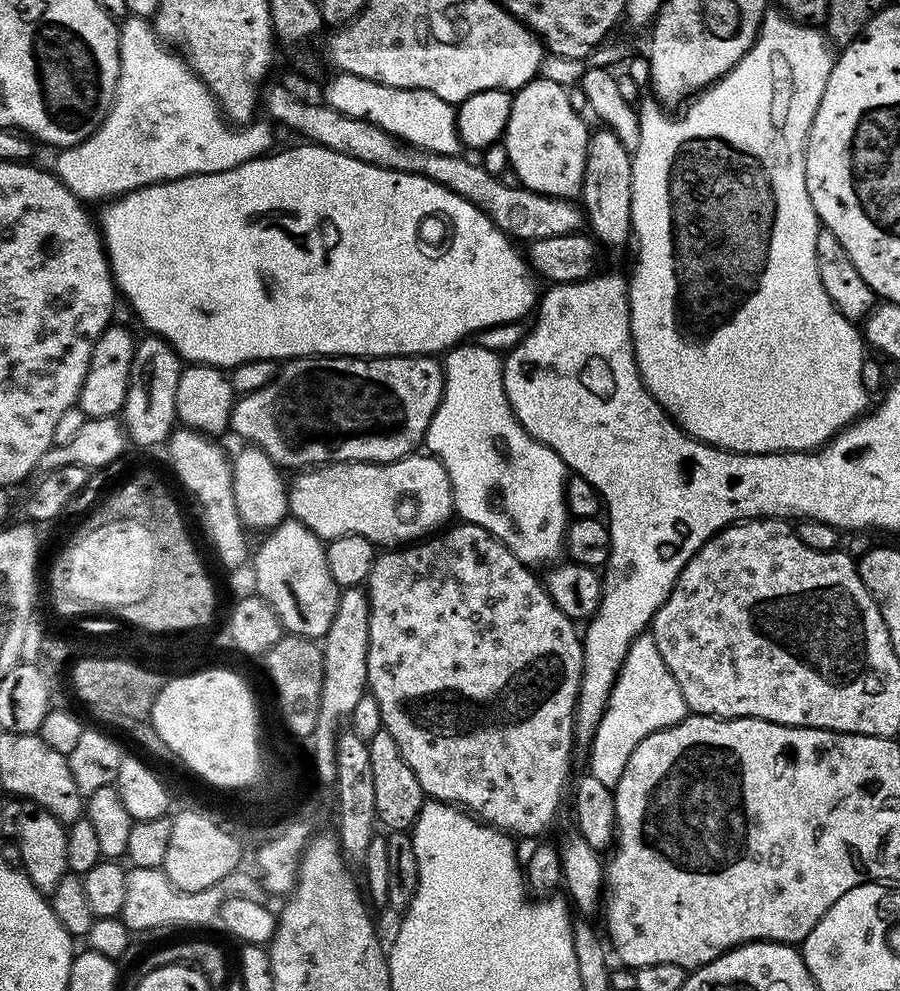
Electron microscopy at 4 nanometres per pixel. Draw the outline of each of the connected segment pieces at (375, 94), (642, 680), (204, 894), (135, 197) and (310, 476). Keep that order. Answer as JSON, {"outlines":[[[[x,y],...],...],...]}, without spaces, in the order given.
{"outlines":[[[[333,75],[333,80],[322,88],[323,103],[350,118],[358,118],[386,130],[407,144],[430,150],[434,154],[457,155],[462,145],[456,129],[456,108],[450,102],[421,88],[391,88],[366,78]]],[[[651,634],[637,636],[626,654],[626,662],[622,662],[622,670],[612,687],[608,705],[598,722],[592,744],[586,750],[587,771],[606,787],[615,789],[638,742],[642,742],[642,738],[650,738],[650,734],[658,730],[682,722],[687,715],[689,710],[682,698],[682,690],[678,690],[674,674],[666,670],[666,662],[662,662],[662,654],[658,654],[654,638]]],[[[129,867],[126,878],[126,902],[122,906],[120,916],[129,932],[139,934],[139,932],[148,932],[151,928],[172,928],[175,924],[180,928],[196,928],[199,924],[208,924],[211,920],[213,922],[218,917],[220,904],[229,894],[233,897],[248,898],[251,902],[265,903],[266,893],[263,885],[251,871],[249,871],[250,873],[244,871],[237,870],[230,873],[222,883],[215,884],[213,888],[198,890],[197,892],[183,892],[174,886],[174,882],[170,882],[170,878],[166,878],[163,868]]],[[[300,142],[297,148],[288,148],[285,152],[275,152],[260,156],[257,160],[251,160],[242,166],[234,166],[234,170],[226,170],[218,174],[198,174],[197,176],[187,176],[177,180],[167,180],[161,184],[151,184],[145,188],[127,192],[124,196],[115,197],[107,205],[109,208],[104,212],[104,224],[102,220],[102,239],[104,241],[104,251],[108,253],[108,265],[112,268],[112,278],[116,282],[119,295],[123,299],[124,296],[128,299],[128,304],[136,311],[137,318],[148,327],[147,331],[153,336],[161,336],[180,355],[181,361],[193,364],[210,364],[213,368],[231,370],[247,360],[287,362],[293,358],[306,356],[363,356],[365,358],[374,356],[436,356],[448,352],[449,349],[475,337],[476,333],[486,330],[490,326],[524,320],[527,317],[527,312],[529,311],[529,315],[537,307],[538,291],[536,292],[535,286],[532,285],[533,277],[530,275],[529,265],[526,263],[521,249],[519,252],[518,249],[512,248],[516,246],[514,246],[510,237],[502,230],[498,230],[498,226],[494,226],[490,222],[490,218],[486,218],[486,214],[482,214],[482,210],[478,210],[470,202],[466,202],[466,198],[446,190],[446,186],[438,186],[438,182],[434,182],[425,176],[415,176],[409,172],[395,172],[394,170],[379,168],[311,142]]],[[[409,454],[389,464],[345,462],[301,471],[288,488],[289,513],[325,542],[346,534],[364,536],[377,546],[419,541],[443,529],[454,512],[446,470],[433,455],[420,455]]]]}

